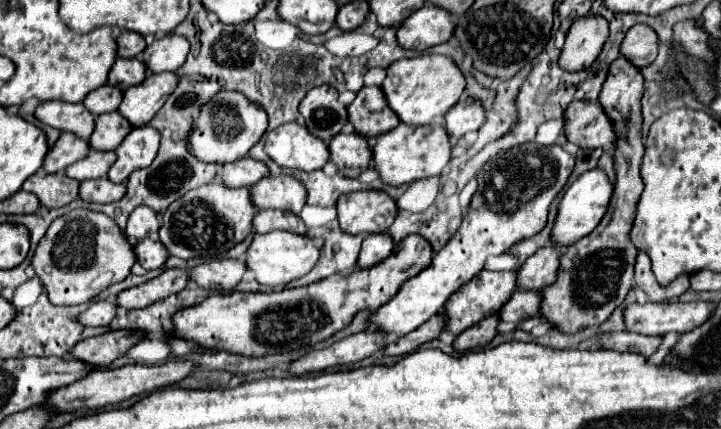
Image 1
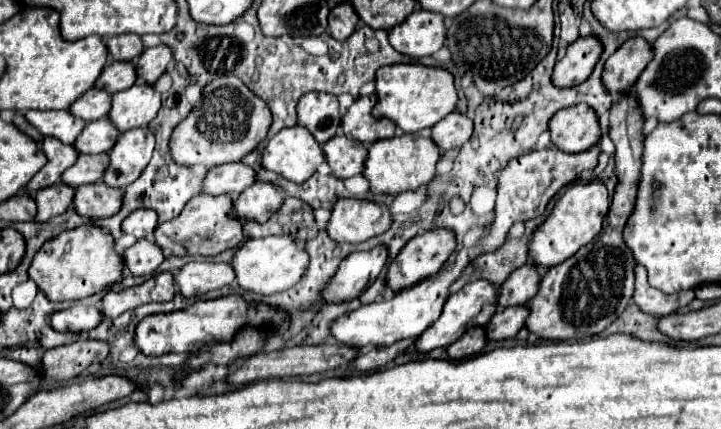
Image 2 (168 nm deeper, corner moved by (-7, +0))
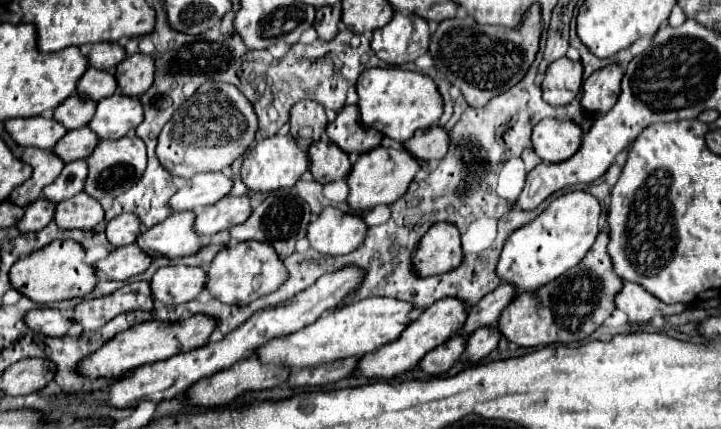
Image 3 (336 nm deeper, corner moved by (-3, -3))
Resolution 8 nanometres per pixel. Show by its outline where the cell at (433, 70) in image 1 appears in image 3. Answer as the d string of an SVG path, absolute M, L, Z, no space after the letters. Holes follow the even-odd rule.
M395 67L387 69L367 69L357 79L357 95L359 95L359 113L361 121L367 127L373 127L381 131L385 137L391 137L393 141L407 141L415 135L417 129L431 127L439 121L443 113L443 101L437 91L437 85L431 77L403 71Z

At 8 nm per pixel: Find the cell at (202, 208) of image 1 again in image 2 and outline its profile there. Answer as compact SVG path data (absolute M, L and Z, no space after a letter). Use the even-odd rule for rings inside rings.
M207 194L193 196L177 218L157 226L155 230L157 244L163 248L165 256L171 256L171 254L175 256L217 256L219 252L227 248L235 248L241 240L245 240L245 236L243 236L243 220L233 216L231 206L233 206L231 196L207 196Z

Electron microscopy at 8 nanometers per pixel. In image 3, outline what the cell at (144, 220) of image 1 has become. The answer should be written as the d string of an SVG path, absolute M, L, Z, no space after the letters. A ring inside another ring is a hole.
M125 213L125 215L119 215L119 217L111 219L107 223L107 231L105 231L107 241L113 247L133 245L139 233L141 233L141 223L139 223L137 215L133 215L133 213Z

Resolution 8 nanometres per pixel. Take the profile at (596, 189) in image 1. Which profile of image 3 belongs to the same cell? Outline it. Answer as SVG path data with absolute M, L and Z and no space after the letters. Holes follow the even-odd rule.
M573 191L559 195L537 219L519 227L519 231L513 231L513 235L507 237L497 263L497 277L503 283L513 285L517 295L539 291L539 287L545 287L571 267L579 265L599 233L599 215L599 201L591 193Z

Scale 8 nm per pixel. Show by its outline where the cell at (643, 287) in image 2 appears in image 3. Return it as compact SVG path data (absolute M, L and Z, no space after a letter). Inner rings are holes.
M623 283L623 289L619 291L619 295L615 295L615 305L627 315L629 323L647 323L657 315L667 317L683 313L687 309L687 305L683 303L665 305L637 283Z

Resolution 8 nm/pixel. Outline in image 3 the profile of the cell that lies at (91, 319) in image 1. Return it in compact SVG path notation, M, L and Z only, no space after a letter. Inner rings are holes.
M51 307L31 309L25 315L25 323L27 323L27 327L31 327L31 331L39 331L39 333L51 335L51 337L63 337L67 333L67 329L73 325L73 321L63 317L59 309L51 309Z

